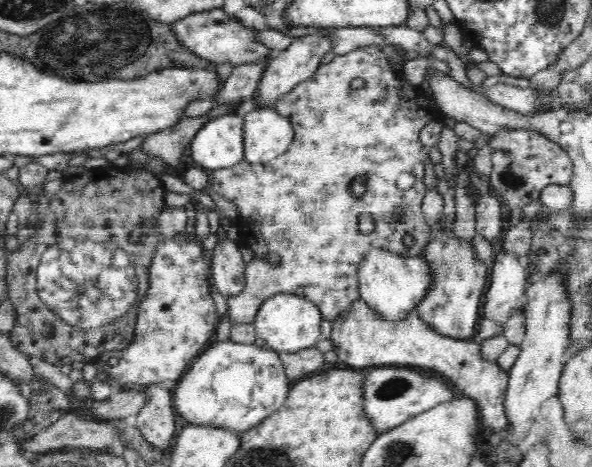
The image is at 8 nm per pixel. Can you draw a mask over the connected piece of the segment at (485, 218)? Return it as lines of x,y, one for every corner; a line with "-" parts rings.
491,191
478,200
475,205
476,235
482,235
489,243
496,241
503,230
503,205
500,198

